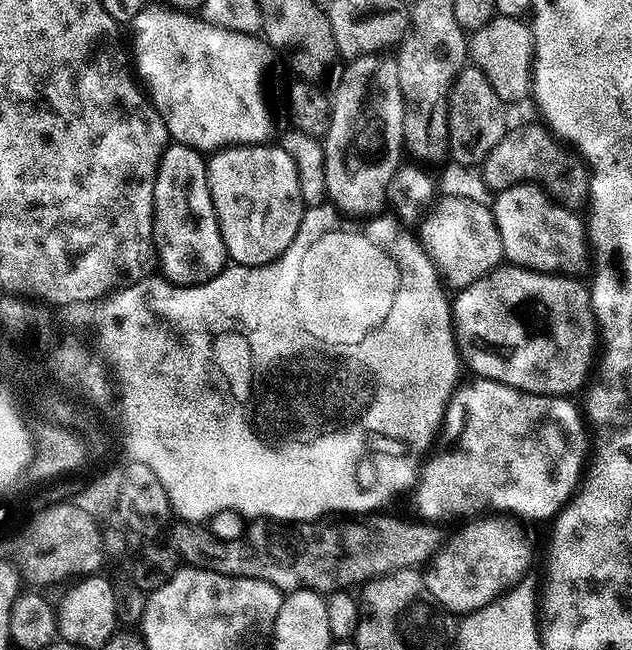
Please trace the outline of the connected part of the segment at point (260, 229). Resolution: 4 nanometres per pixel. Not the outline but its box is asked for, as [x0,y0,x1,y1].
[207,142,306,268]

